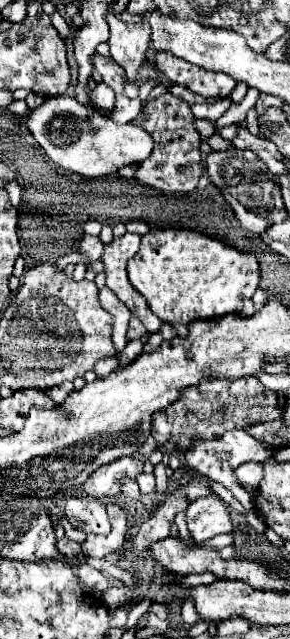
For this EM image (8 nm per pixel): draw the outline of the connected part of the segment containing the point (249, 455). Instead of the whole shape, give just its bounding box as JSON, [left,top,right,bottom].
[185,429,273,509]

